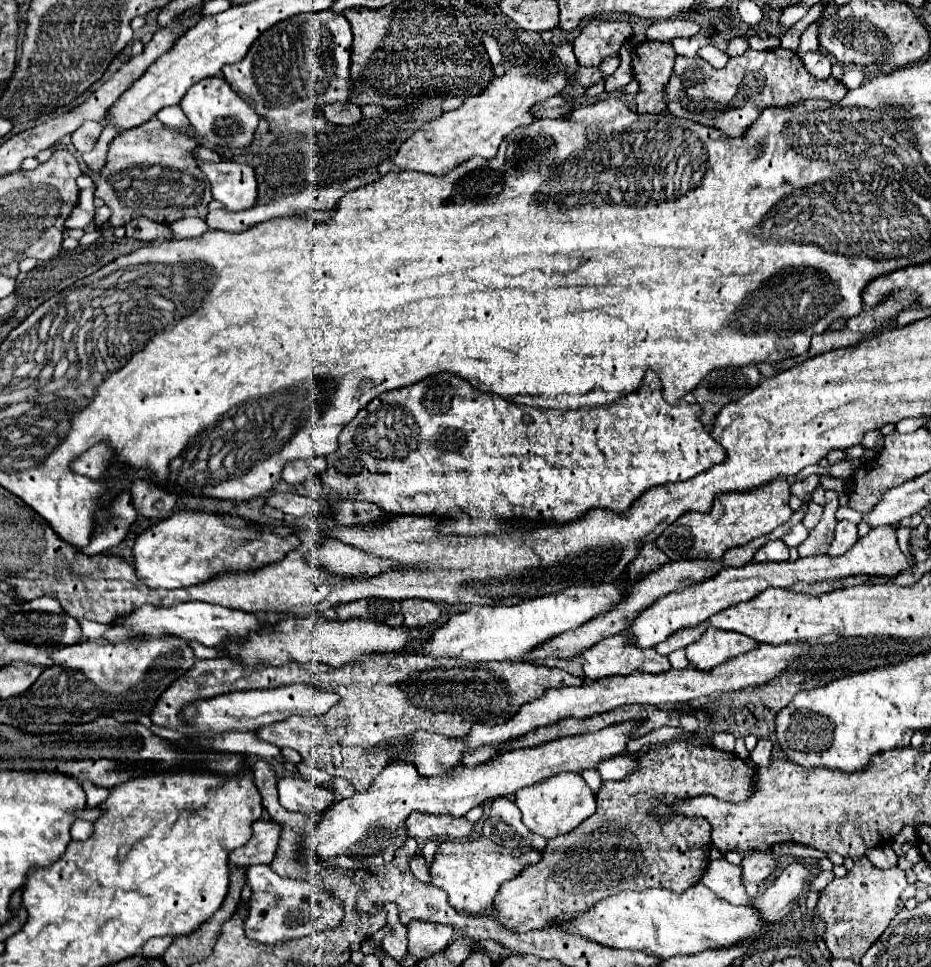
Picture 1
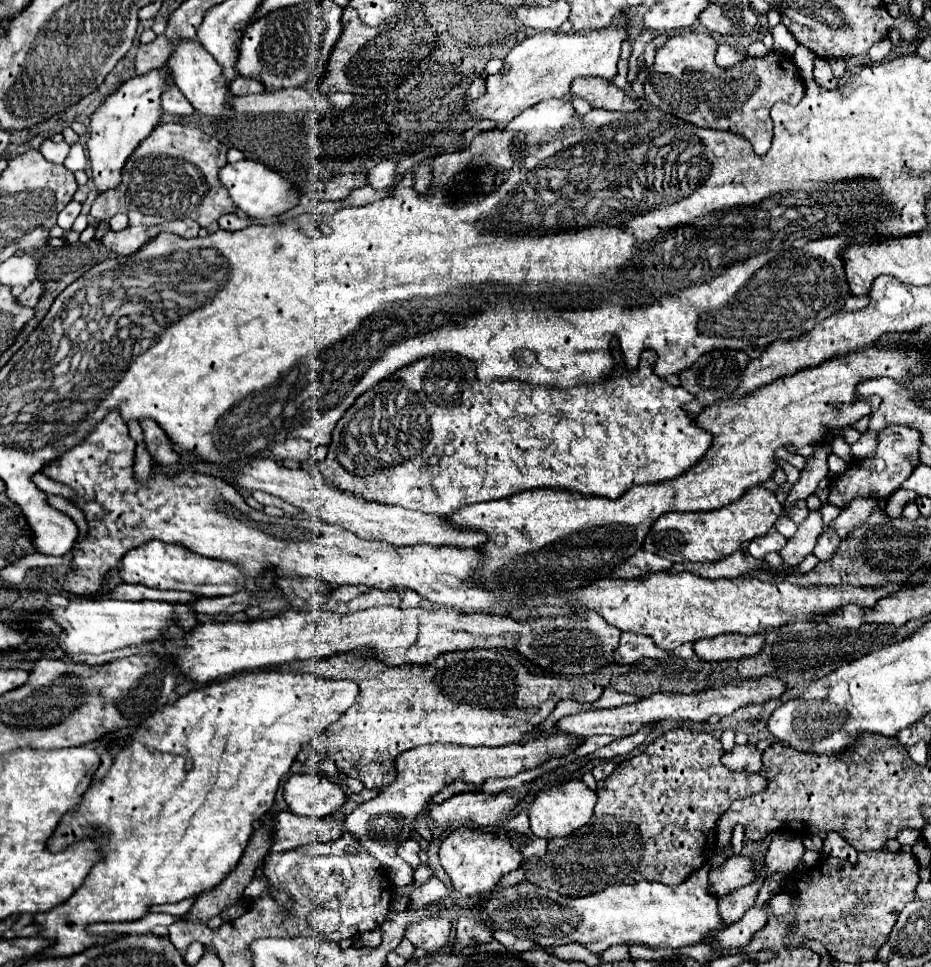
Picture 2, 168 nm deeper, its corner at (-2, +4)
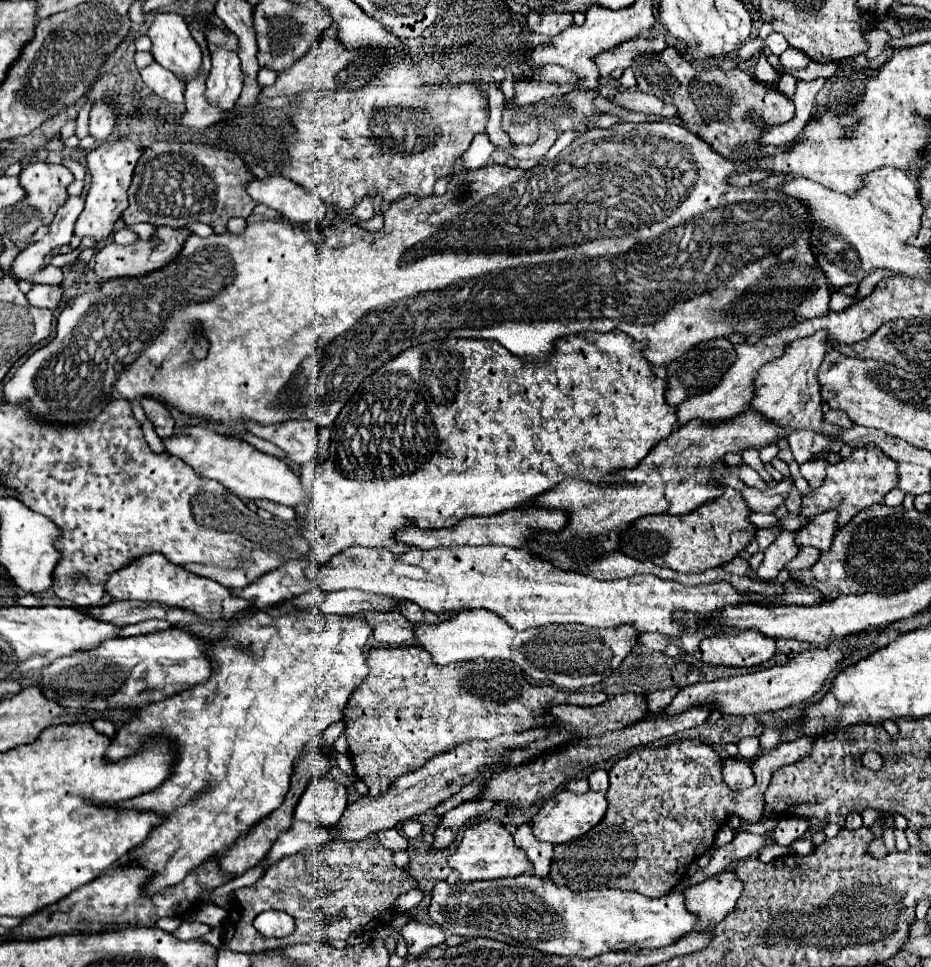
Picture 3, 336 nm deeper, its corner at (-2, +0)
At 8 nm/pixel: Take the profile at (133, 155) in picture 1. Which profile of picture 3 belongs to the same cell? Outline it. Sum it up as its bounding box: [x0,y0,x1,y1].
[122,142,256,234]

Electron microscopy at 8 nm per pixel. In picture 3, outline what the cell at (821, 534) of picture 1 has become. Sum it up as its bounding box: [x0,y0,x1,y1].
[756,532,800,580]

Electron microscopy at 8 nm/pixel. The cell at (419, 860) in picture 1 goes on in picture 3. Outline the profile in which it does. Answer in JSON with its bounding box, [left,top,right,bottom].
[376,828,408,852]

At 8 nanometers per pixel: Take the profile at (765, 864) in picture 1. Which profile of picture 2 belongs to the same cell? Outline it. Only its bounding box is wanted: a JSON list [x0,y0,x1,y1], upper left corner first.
[708,856,756,898]

